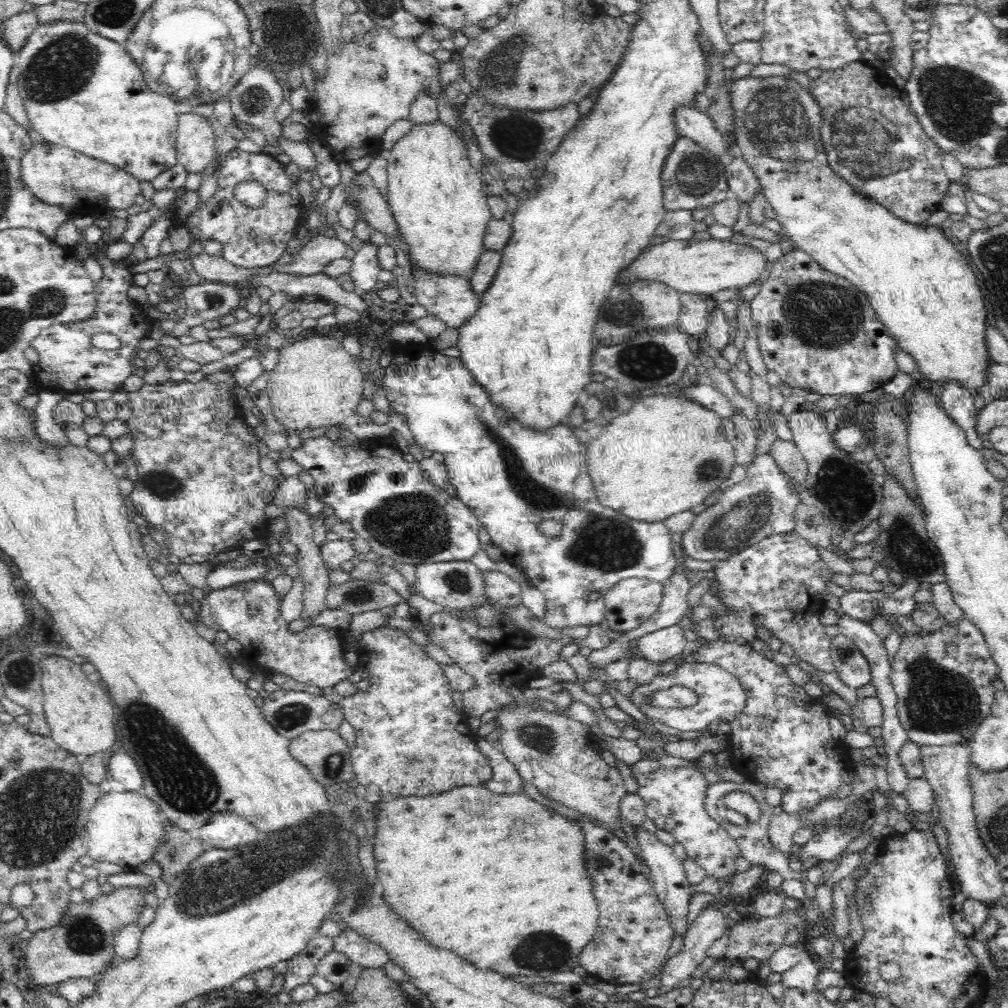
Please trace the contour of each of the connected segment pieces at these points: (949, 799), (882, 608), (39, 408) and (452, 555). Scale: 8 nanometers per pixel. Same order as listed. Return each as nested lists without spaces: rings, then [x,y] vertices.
[[[944,744],[944,746],[920,746],[920,748],[925,771],[923,778],[926,778],[934,791],[941,826],[948,835],[948,848],[955,866],[953,878],[960,884],[960,898],[980,901],[986,907],[993,905],[1003,895],[1003,880],[998,861],[984,846],[975,825],[973,791],[968,781],[972,750],[969,750],[968,744]]]
[[[907,579],[895,592],[883,594],[882,591],[847,590],[839,598],[839,603],[845,614],[850,618],[870,623],[875,616],[908,616],[914,610],[917,602],[914,594],[920,589],[920,581]]]
[[[44,389],[38,391],[38,396],[39,401],[33,408],[34,429],[45,444],[64,448],[69,443],[69,439],[53,417],[54,407],[64,398],[64,393]]]
[[[325,435],[302,439],[302,446],[292,449],[291,459],[313,476],[319,500],[332,507],[338,517],[332,526],[332,532],[338,538],[351,541],[360,536],[369,541],[371,550],[377,552],[382,559],[391,558],[415,566],[428,562],[470,561],[483,549],[478,539],[480,521],[458,496],[451,496],[434,485],[418,463],[409,464],[404,454],[392,447],[392,444],[387,444],[385,439],[365,439],[360,444],[360,447],[340,448]]]

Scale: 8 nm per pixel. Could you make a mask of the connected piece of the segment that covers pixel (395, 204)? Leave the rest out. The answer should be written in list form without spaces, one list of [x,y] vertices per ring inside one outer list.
[[[442,121],[428,124],[413,124],[408,134],[393,145],[387,160],[388,185],[387,195],[390,213],[402,241],[408,244],[409,264],[405,267],[396,265],[394,274],[411,274],[412,266],[417,266],[432,274],[444,276],[463,276],[470,279],[476,270],[478,258],[485,251],[484,240],[488,224],[493,218],[483,192],[481,170],[470,165],[468,148],[460,136]]]

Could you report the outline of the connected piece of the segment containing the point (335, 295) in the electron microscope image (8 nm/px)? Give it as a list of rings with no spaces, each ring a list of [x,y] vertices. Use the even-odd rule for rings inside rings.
[[[261,267],[253,280],[257,286],[268,286],[274,293],[282,292],[290,298],[301,299],[304,295],[318,295],[334,304],[354,309],[360,314],[368,310],[368,305],[366,305],[366,301],[362,300],[360,294],[347,292],[340,287],[335,278],[324,272],[312,276],[302,276],[268,271],[268,267]]]

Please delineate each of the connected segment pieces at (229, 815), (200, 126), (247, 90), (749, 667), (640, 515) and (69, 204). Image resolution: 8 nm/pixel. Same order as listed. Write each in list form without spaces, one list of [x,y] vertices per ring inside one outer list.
[[[218,811],[199,830],[199,838],[206,847],[235,849],[251,845],[260,836],[257,828],[234,811]]]
[[[196,112],[179,114],[177,119],[176,159],[189,174],[201,174],[217,152],[212,125]]]
[[[252,68],[248,69],[244,76],[232,87],[229,92],[229,101],[231,111],[235,118],[245,124],[250,124],[262,132],[264,136],[270,134],[280,134],[280,122],[276,121],[276,110],[284,102],[284,96],[287,95],[288,88],[285,87],[271,72],[267,69]]]
[[[724,637],[712,643],[701,638],[702,646],[692,654],[695,663],[714,664],[737,680],[744,692],[747,692],[746,706],[742,714],[731,723],[729,734],[730,760],[728,765],[740,772],[747,781],[762,782],[767,787],[782,790],[782,810],[786,813],[796,813],[800,817],[808,816],[808,812],[823,800],[830,797],[847,797],[850,795],[850,776],[856,770],[856,764],[850,758],[845,744],[832,737],[828,726],[831,715],[821,698],[814,699],[806,694],[804,687],[797,686],[785,672],[785,666],[775,664],[761,656],[750,645],[740,645],[726,641]]]
[[[680,393],[678,396],[652,395],[635,400],[626,414],[621,413],[603,427],[587,444],[588,472],[600,504],[627,518],[662,522],[673,514],[690,511],[728,478],[735,462],[735,446],[722,431],[721,416]]]
[[[34,142],[26,152],[21,161],[21,180],[36,199],[56,205],[73,217],[90,214],[102,218],[109,208],[126,210],[135,204],[136,197],[141,194],[141,182],[128,172],[48,142]]]

